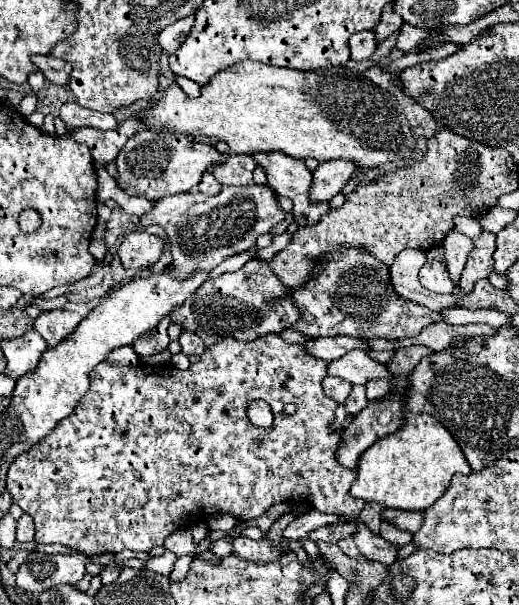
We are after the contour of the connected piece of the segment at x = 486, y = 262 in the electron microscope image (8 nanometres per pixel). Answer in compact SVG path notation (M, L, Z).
M483 231L481 237L475 239L475 249L469 253L465 271L457 283L461 295L469 295L477 279L489 277L489 273L493 271L493 251L495 251L495 235Z

